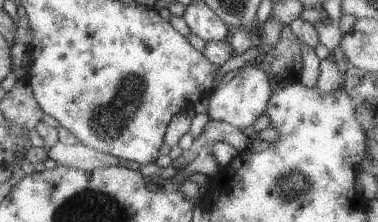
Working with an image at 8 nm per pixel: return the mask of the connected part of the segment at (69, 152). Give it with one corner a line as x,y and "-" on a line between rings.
57,141
49,147
47,157
58,165
79,170
94,170
96,167
110,167
120,163
120,158
96,151
81,142
70,145

